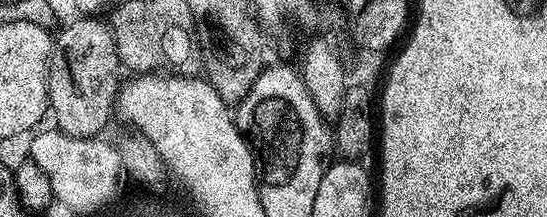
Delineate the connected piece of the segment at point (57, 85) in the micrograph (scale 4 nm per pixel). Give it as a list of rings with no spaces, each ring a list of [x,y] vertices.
[[[81,17],[65,26],[60,37],[55,40],[54,54],[49,69],[50,111],[56,115],[58,130],[72,138],[97,138],[108,123],[112,107],[118,93],[118,75],[122,66],[117,51],[114,32],[111,26],[104,24],[98,17]]]

